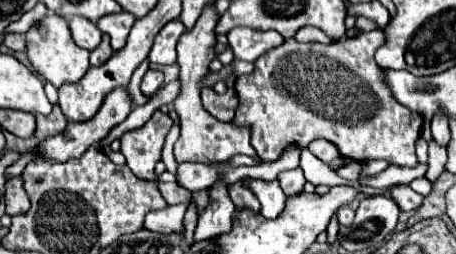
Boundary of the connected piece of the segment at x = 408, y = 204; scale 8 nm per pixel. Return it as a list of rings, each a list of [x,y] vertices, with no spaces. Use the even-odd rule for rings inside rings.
[[[409,185],[393,187],[389,193],[391,193],[393,201],[399,205],[401,211],[413,211],[413,209],[417,209],[417,207],[421,205],[421,201],[423,201],[423,195],[415,193]]]

